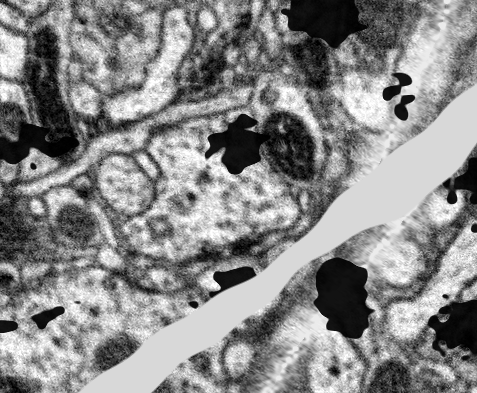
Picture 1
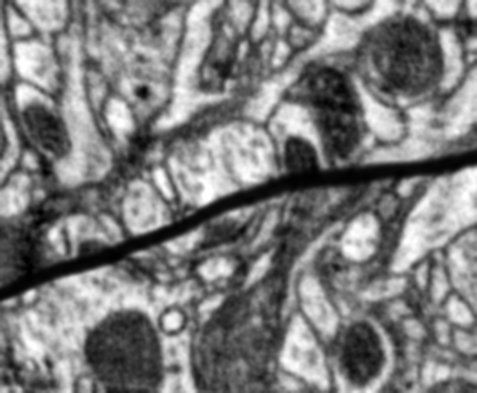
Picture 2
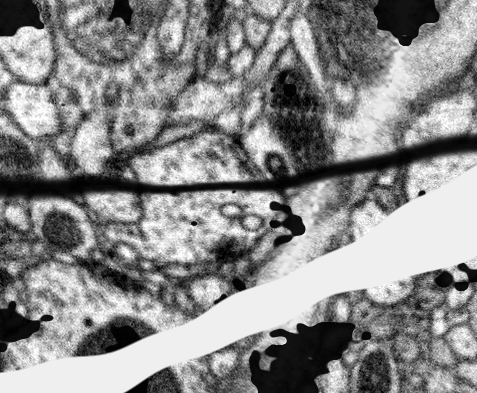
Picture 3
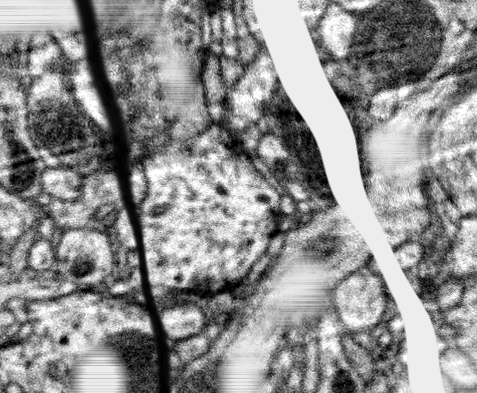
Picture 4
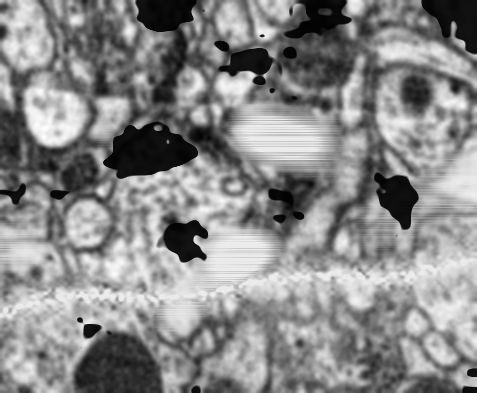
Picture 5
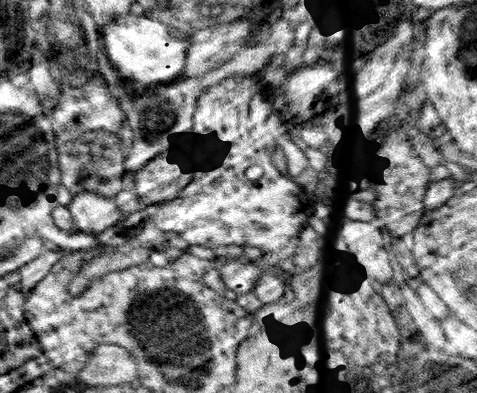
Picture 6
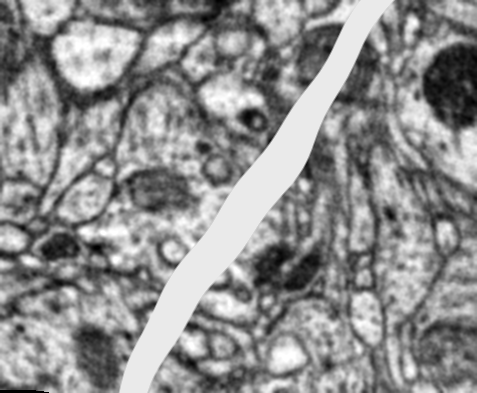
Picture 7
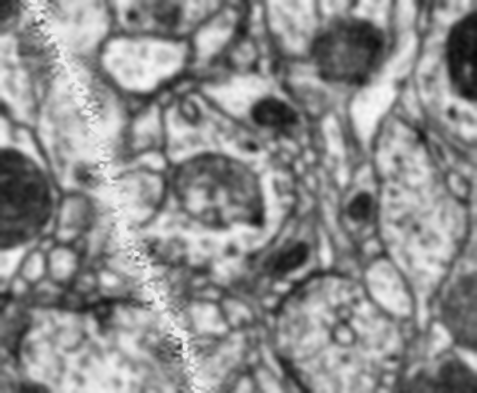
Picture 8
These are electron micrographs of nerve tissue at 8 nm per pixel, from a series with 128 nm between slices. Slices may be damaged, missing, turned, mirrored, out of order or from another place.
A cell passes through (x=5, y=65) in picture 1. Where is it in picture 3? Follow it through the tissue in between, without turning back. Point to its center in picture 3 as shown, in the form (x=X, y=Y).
(x=33, y=109)

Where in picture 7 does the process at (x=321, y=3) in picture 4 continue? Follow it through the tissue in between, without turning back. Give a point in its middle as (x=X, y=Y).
(x=279, y=16)

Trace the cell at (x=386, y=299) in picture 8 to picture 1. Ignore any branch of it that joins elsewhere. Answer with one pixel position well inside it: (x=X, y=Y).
(x=405, y=264)

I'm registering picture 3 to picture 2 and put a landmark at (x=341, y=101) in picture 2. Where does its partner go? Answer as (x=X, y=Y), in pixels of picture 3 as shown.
(x=303, y=94)

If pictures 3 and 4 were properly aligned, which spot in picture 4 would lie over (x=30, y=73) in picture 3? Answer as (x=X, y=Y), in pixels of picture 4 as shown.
(x=77, y=45)

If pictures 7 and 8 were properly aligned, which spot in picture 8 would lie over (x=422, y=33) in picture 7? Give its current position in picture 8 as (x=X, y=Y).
(x=438, y=5)

